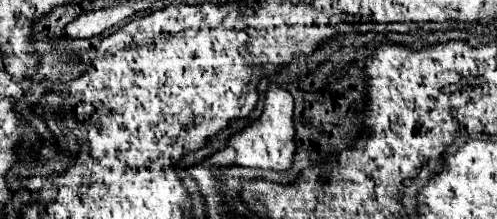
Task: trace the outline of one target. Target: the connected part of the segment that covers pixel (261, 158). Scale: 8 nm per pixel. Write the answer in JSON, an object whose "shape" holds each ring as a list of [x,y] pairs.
{"shape":[[[272,85],[266,93],[266,105],[264,113],[258,121],[250,123],[246,129],[242,129],[238,135],[230,137],[230,143],[224,151],[216,153],[208,159],[210,165],[242,165],[242,167],[260,167],[260,169],[274,169],[278,173],[284,173],[292,167],[294,155],[296,155],[296,137],[294,137],[294,99],[288,91]]]}

